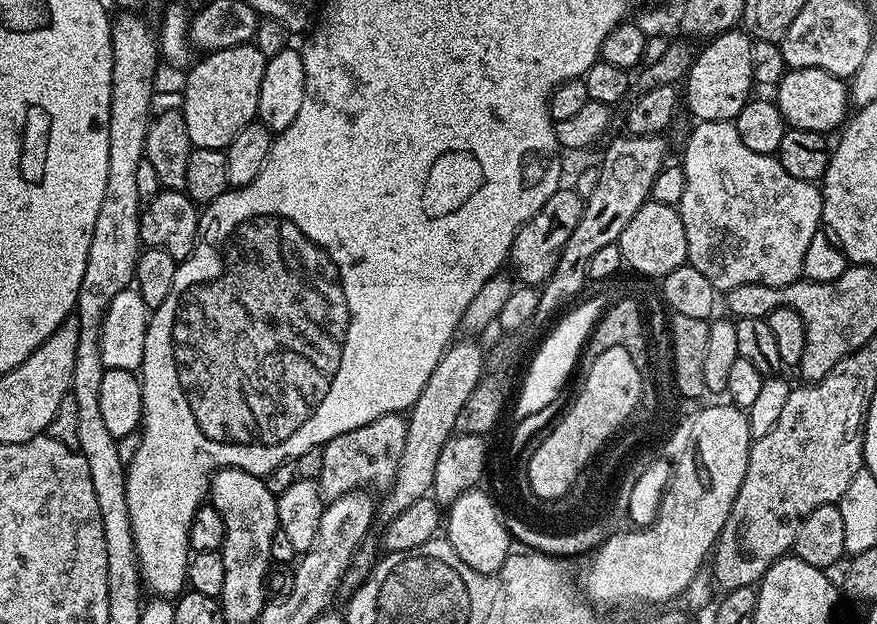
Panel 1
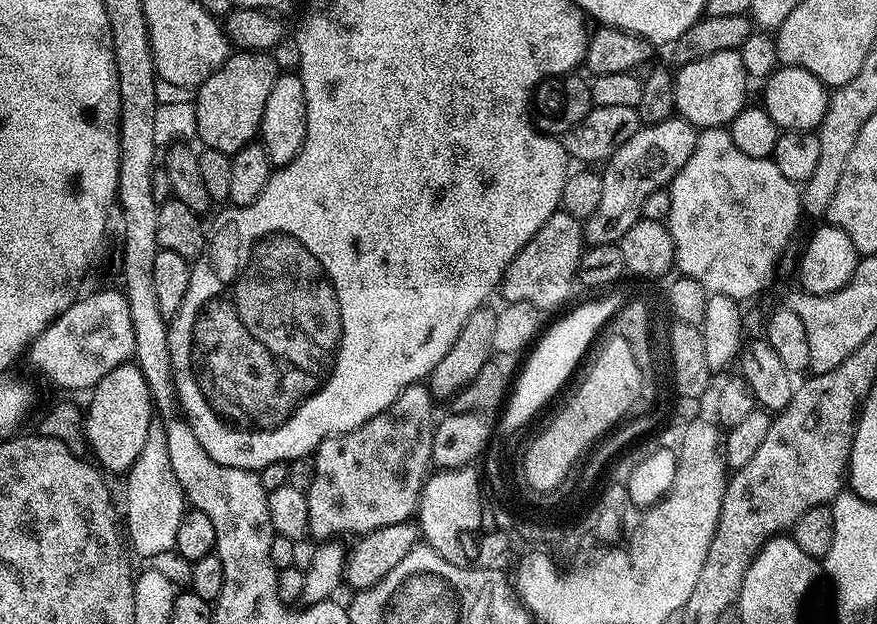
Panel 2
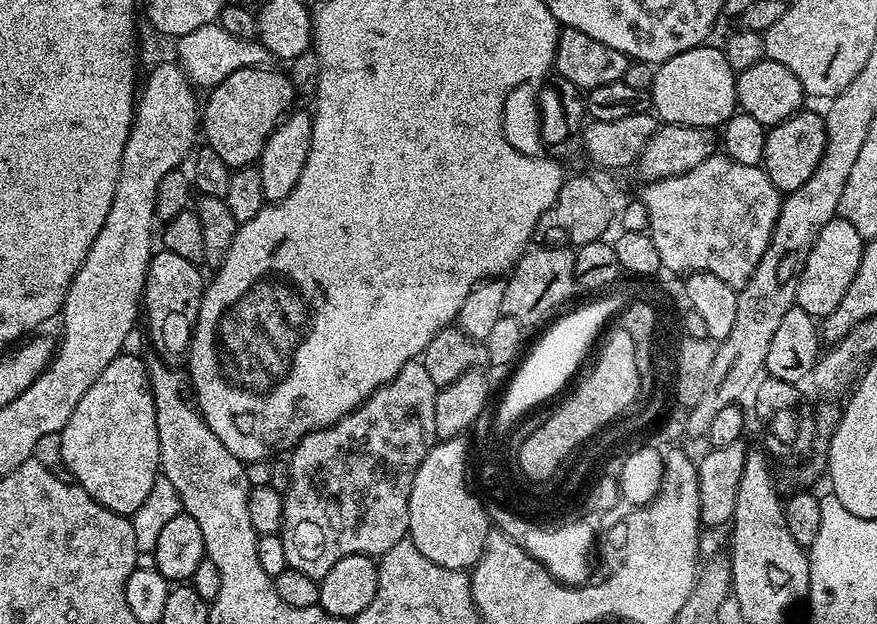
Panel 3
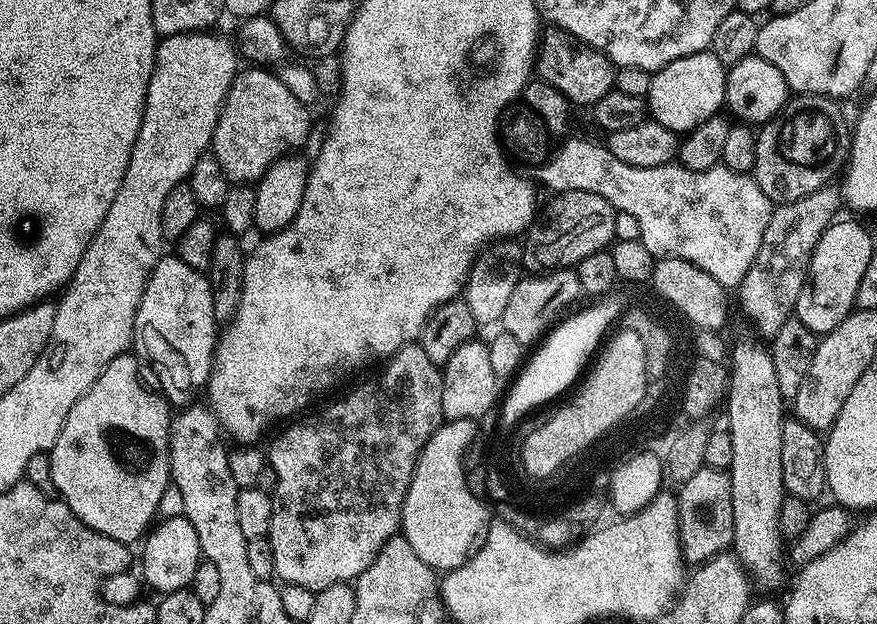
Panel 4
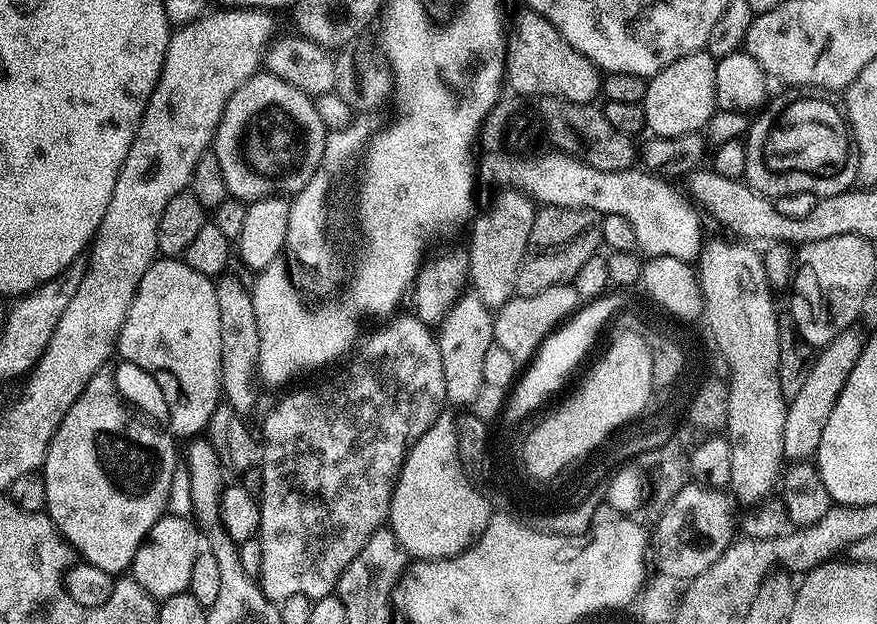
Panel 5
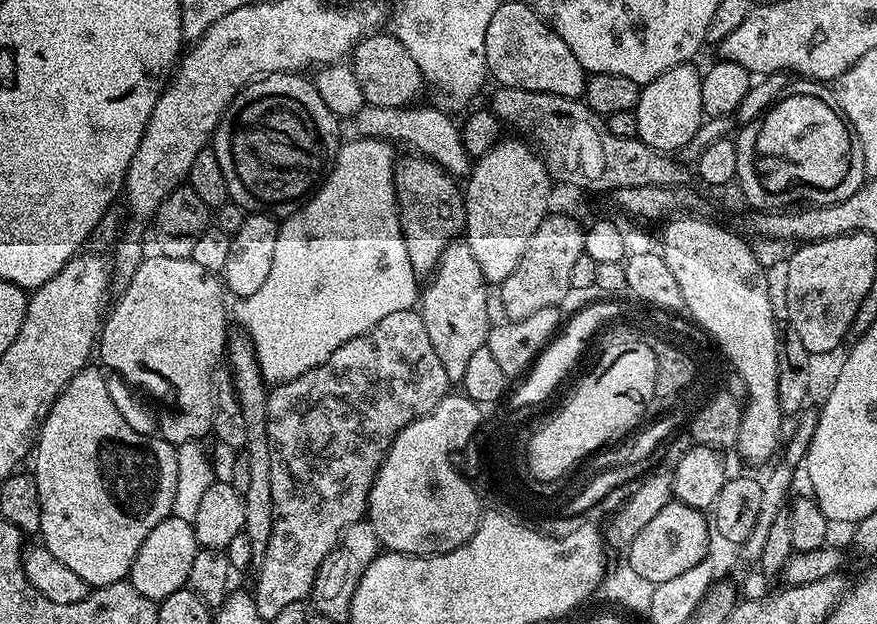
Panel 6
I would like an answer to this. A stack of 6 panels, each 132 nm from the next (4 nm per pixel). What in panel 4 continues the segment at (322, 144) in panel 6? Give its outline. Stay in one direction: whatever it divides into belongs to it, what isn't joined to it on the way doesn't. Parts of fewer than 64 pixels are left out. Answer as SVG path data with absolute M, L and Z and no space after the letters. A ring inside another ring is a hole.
M252 66L232 81L212 135L211 155L232 182L256 182L278 157L308 136L309 109L290 94L277 73Z

